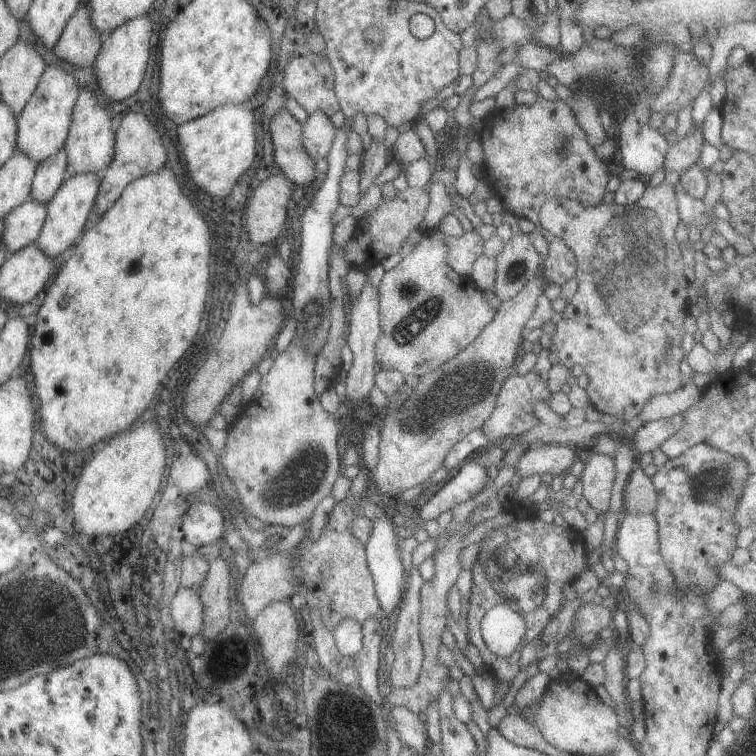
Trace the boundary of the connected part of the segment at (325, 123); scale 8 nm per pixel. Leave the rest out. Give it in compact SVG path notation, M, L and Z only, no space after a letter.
M317 110L307 115L307 120L301 124L301 143L305 153L314 162L326 157L334 138L334 128L330 118Z

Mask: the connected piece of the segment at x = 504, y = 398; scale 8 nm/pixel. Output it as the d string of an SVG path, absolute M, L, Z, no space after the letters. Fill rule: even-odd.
M543 348L536 355L534 366L523 376L513 374L507 376L502 382L502 386L496 396L493 411L480 427L483 434L489 438L490 442L498 442L499 439L509 436L511 439L525 433L538 423L533 414L533 406L536 402L547 404L547 398L550 398L551 392L547 390L547 371L551 366L547 358L548 350Z

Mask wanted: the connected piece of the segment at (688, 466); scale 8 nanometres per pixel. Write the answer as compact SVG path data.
M699 443L690 446L675 458L667 459L650 477L656 492L656 507L652 514L656 520L658 551L664 562L664 571L673 574L675 578L676 590L683 592L691 587L699 587L707 592L719 582L716 570L719 565L730 560L731 553L736 548L735 539L739 529L732 516L747 475L746 462L742 458Z

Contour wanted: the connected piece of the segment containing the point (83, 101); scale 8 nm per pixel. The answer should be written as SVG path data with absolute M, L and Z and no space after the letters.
M89 87L78 88L78 96L71 112L71 122L67 130L67 138L63 142L63 150L67 156L67 175L79 174L79 172L91 172L97 174L99 170L103 170L111 162L113 158L113 142L115 142L115 132L111 130L111 116L107 108L103 108L104 104L99 104L94 93L89 91Z

